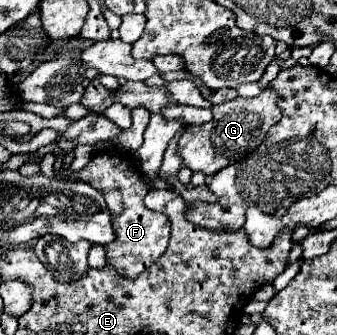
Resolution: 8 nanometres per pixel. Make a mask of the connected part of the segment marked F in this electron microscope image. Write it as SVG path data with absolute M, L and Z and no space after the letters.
M99 151L91 157L91 161L81 171L69 171L69 173L55 171L55 177L65 179L65 181L73 179L73 181L89 183L91 187L95 187L101 193L119 189L123 209L117 217L113 217L115 239L109 245L105 245L105 259L121 277L129 277L129 279L137 277L137 273L141 273L143 269L153 265L165 253L167 241L171 237L169 219L163 213L155 213L145 207L143 199L145 199L149 187L145 185L143 173L127 157L121 157L119 151Z

